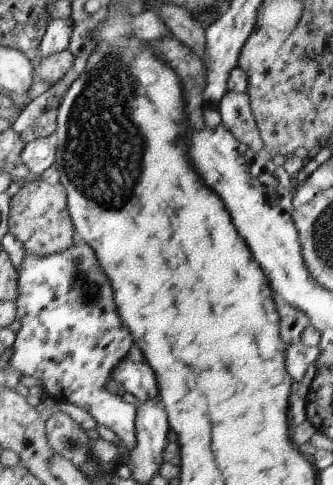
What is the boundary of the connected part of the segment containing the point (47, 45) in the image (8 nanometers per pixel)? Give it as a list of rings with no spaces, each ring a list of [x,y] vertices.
[[[70,16],[65,18],[52,18],[47,25],[39,43],[39,54],[31,61],[32,66],[37,66],[39,60],[45,56],[51,56],[67,49],[69,39],[71,38],[72,24]]]

